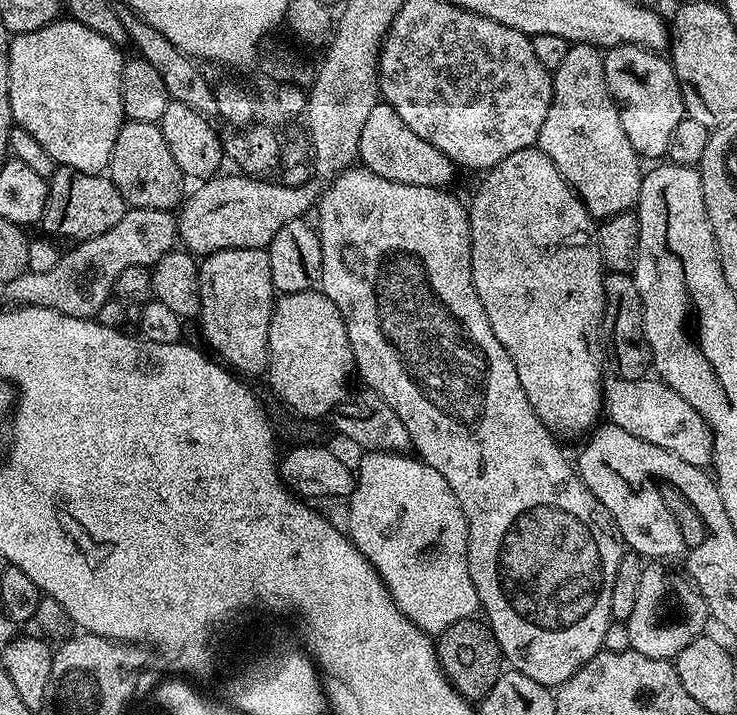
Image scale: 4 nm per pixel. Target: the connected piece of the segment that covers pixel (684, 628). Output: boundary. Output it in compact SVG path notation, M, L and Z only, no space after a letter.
M652 562L645 567L634 610L626 623L630 630L631 651L646 654L646 658L675 661L676 655L686 650L692 639L705 631L704 623L709 623L710 617L696 585L679 571L671 572L668 568L671 567L660 562Z

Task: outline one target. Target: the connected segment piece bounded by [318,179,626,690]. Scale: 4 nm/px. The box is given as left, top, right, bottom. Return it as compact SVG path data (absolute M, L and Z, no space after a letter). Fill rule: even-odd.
M377 179L377 180L376 180L376 181L375 181L375 183L376 183L376 189L374 189L374 190L373 190L373 192L372 192L372 196L368 196L368 197L364 197L364 196L360 196L360 197L358 197L358 198L357 198L357 200L336 200L336 201L334 201L334 202L333 202L333 204L328 204L328 203L329 203L329 202L324 202L324 203L321 203L321 204L320 204L320 205L319 205L319 208L318 208L318 213L319 213L319 212L320 212L320 224L319 224L319 223L318 223L318 231L319 231L319 234L320 234L320 245L321 245L321 246L322 246L322 274L321 274L321 275L320 275L320 283L319 283L319 285L318 285L318 288L319 288L319 291L321 291L321 292L323 292L323 293L324 293L324 295L325 295L325 296L328 296L328 297L329 297L329 298L330 298L330 302L334 302L334 306L338 306L338 310L339 310L339 311L340 311L340 313L341 313L341 314L342 314L342 318L343 318L343 319L344 319L344 325L345 325L345 326L346 326L346 334L347 334L347 335L348 335L348 337L349 337L349 338L350 338L350 342L351 342L351 343L352 343L352 358L353 358L353 361L354 361L354 368L355 368L355 371L356 371L356 372L357 372L357 373L358 373L358 376L359 376L359 372L360 372L360 376L361 376L361 378L362 378L362 379L364 379L364 381L363 381L363 383L364 383L364 384L365 384L365 385L367 385L367 387L370 387L370 388L372 388L372 389L374 389L374 391L376 391L376 393L378 393L378 394L379 394L379 395L380 395L380 396L381 396L381 398L382 398L382 399L384 399L384 400L385 400L385 401L386 401L386 402L387 402L387 404L388 404L388 405L389 405L389 406L391 406L391 407L392 407L392 409L393 409L393 410L394 410L394 414L398 414L398 418L402 418L402 426L406 426L406 430L407 430L407 431L408 431L408 439L409 439L409 441L410 441L410 444L411 444L411 447L412 447L412 448L413 448L413 449L414 449L414 448L415 448L415 447L416 447L416 449L414 449L414 452L415 452L415 455L416 455L416 456L417 456L417 457L419 457L419 459L421 459L421 460L423 460L423 461L424 461L424 463L425 463L425 464L429 464L429 465L430 465L430 466L434 466L434 470L438 470L438 474L442 474L442 478L446 478L446 482L447 482L447 483L448 483L448 485L449 485L449 486L450 486L450 490L454 490L454 498L458 498L458 502L459 502L459 503L460 503L460 505L461 505L461 506L462 506L462 510L463 510L463 511L464 511L464 513L465 513L465 514L466 514L466 518L467 518L467 519L468 519L468 565L469 565L469 566L470 566L470 578L471 578L471 579L472 579L472 585L473 585L473 586L474 586L474 590L475 590L475 591L476 591L476 593L477 593L477 594L478 594L478 598L479 598L479 599L480 599L480 607L481 607L481 609L483 609L483 611L484 611L484 612L485 612L485 613L486 613L486 612L487 612L487 611L488 611L488 617L486 617L486 623L487 623L487 625L488 625L488 627L489 627L489 628L491 628L491 630L492 630L492 633L493 633L493 634L494 634L494 638L495 638L495 639L496 639L496 641L497 641L497 642L498 642L498 646L499 646L499 647L500 647L500 654L501 654L501 657L503 657L503 659L504 659L504 660L505 660L505 661L507 661L507 663L508 663L508 660L509 660L509 662L510 662L510 663L512 663L512 664L509 664L509 665L511 665L511 667L512 667L512 668L513 668L513 669L515 669L515 671L517 671L517 672L521 672L521 673L522 673L522 674L526 674L526 678L534 678L534 682L538 682L538 683L539 683L539 684L542 684L542 685L544 685L544 687L545 687L545 688L547 688L547 689L549 689L549 690L552 690L552 689L555 689L555 688L556 688L556 687L557 687L557 686L559 686L559 685L562 685L562 684L564 684L564 683L566 683L566 682L567 682L567 681L568 681L568 679L569 679L569 678L571 678L571 676L573 676L573 675L574 675L574 673L576 673L576 672L577 672L577 671L578 671L578 670L579 670L579 668L583 668L583 666L584 666L584 664L585 664L585 663L586 663L586 662L590 662L590 658L594 658L594 657L595 657L595 656L597 656L597 655L598 655L598 654L599 654L599 653L600 653L600 652L601 652L601 651L602 651L602 649L603 649L603 647L604 647L604 639L605 639L605 638L606 638L606 630L607 630L607 629L608 629L608 627L609 627L609 626L610 626L610 625L612 625L612 623L613 623L613 622L614 622L614 621L613 621L613 618L612 618L612 611L611 611L611 610L610 610L610 590L614 590L614 574L618 574L618 562L619 562L619 561L620 561L620 559L622 559L622 558L623 558L623 557L624 557L624 553L625 553L625 551L626 551L626 548L625 548L625 545L624 545L624 544L623 544L623 543L622 543L622 541L621 541L621 538L620 538L620 534L619 534L619 532L617 532L617 530L616 530L616 524L615 524L615 522L614 522L614 521L612 521L612 515L611 515L611 514L610 514L610 513L609 513L609 512L608 512L608 511L607 511L607 510L606 510L606 506L602 506L602 502L598 502L598 498L594 498L594 494L590 494L590 490L589 490L589 489L588 489L588 487L586 487L586 485L584 485L584 484L583 484L583 482L581 482L581 481L580 481L580 474L579 474L579 472L577 472L577 471L576 471L576 469L575 469L575 467L574 467L574 464L573 464L573 461L572 461L572 460L571 460L571 459L569 459L569 460L567 460L567 458L566 458L566 457L564 457L564 452L563 452L563 450L562 450L562 449L560 449L560 448L559 448L559 446L558 446L558 445L556 445L556 440L555 440L555 438L554 438L554 437L552 437L552 436L555 436L555 435L554 435L554 432L553 432L553 429L551 429L551 428L549 428L549 427L548 427L548 425L547 425L547 424L544 424L544 423L542 423L542 422L541 422L541 421L540 421L540 415L538 415L538 414L537 414L537 413L536 413L536 411L535 411L535 410L534 410L534 406L530 406L530 398L526 398L526 390L522 390L522 382L518 382L518 370L517 370L517 369L516 369L516 367L515 367L515 366L514 366L514 362L513 362L513 361L512 361L512 356L511 356L511 354L509 354L509 352L508 352L508 351L507 351L507 350L505 350L505 349L504 349L504 347L503 347L503 346L502 346L502 342L498 342L498 338L494 338L494 330L493 330L493 329L492 329L492 327L491 327L491 326L490 326L490 318L486 318L486 310L485 310L485 309L484 309L484 307L483 307L483 306L482 306L482 298L478 298L478 290L477 290L477 289L476 289L476 287L475 287L475 286L474 286L474 278L473 278L473 277L472 277L472 235L471 235L471 234L470 234L470 226L469 226L469 225L468 225L468 208L467 208L467 207L465 207L465 205L463 205L463 206L462 206L462 205L460 205L460 204L459 204L459 202L458 202L458 201L456 201L456 200L455 200L455 198L454 198L454 197L452 197L452 196L451 196L451 194L450 194L450 193L451 193L451 191L448 191L448 190L441 190L441 189L439 189L439 188L431 188L431 187L430 187L430 186L410 186L410 185L409 185L409 184L395 184L395 183L394 183L394 182L390 182L390 181L389 181L389 180L381 180L381 179Z

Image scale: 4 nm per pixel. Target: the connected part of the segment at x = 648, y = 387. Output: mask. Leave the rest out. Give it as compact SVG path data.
M619 374L613 377L602 384L602 408L606 416L608 412L607 419L611 423L626 430L626 434L634 434L634 438L642 438L654 446L670 450L670 454L678 454L678 458L690 462L690 466L704 468L711 461L712 429L682 394L659 378L627 380Z

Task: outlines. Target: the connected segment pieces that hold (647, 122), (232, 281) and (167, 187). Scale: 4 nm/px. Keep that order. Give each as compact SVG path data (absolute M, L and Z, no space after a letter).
M619 44L604 52L604 69L610 94L619 105L622 130L626 130L626 138L630 138L630 146L637 156L649 156L652 162L667 157L674 129L686 115L682 90L671 59L636 44Z
M227 248L211 252L199 261L199 265L198 324L201 324L199 327L202 329L202 336L208 339L209 346L217 352L215 355L237 373L263 373L268 366L268 335L272 305L278 296L272 286L267 251L263 248Z
M128 120L121 126L112 151L110 178L122 194L125 205L134 208L172 210L186 196L186 188L184 192L186 178L182 170L178 170L178 162L174 162L170 154L170 146L166 146L166 138L162 138L159 124Z

